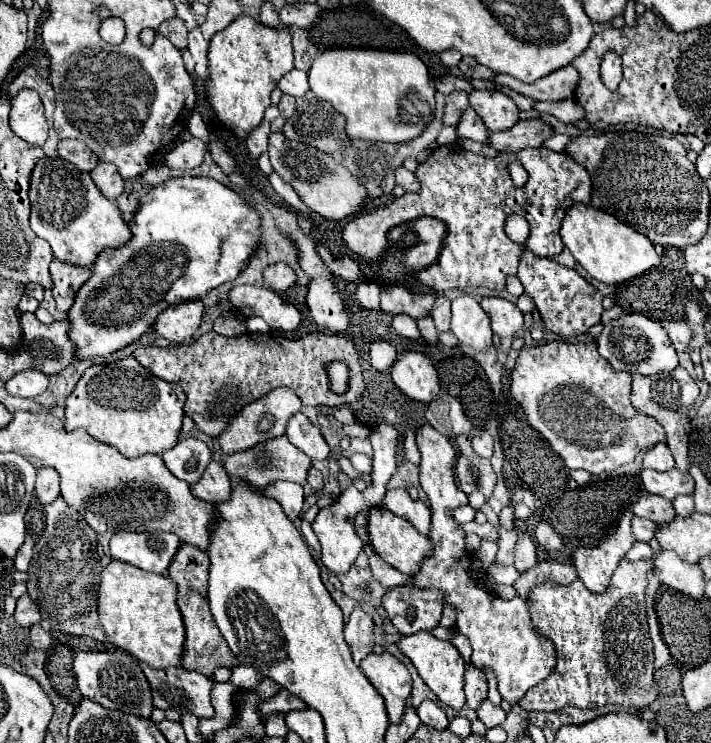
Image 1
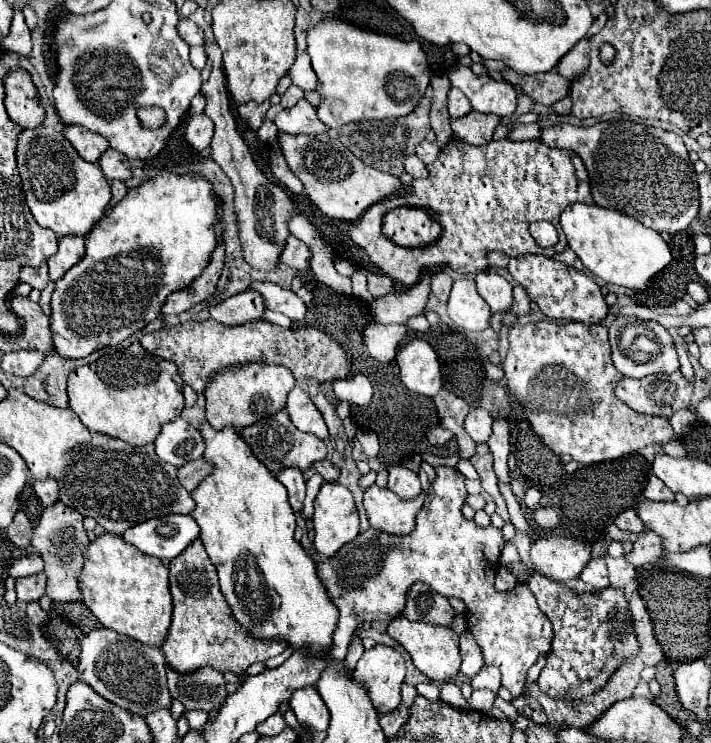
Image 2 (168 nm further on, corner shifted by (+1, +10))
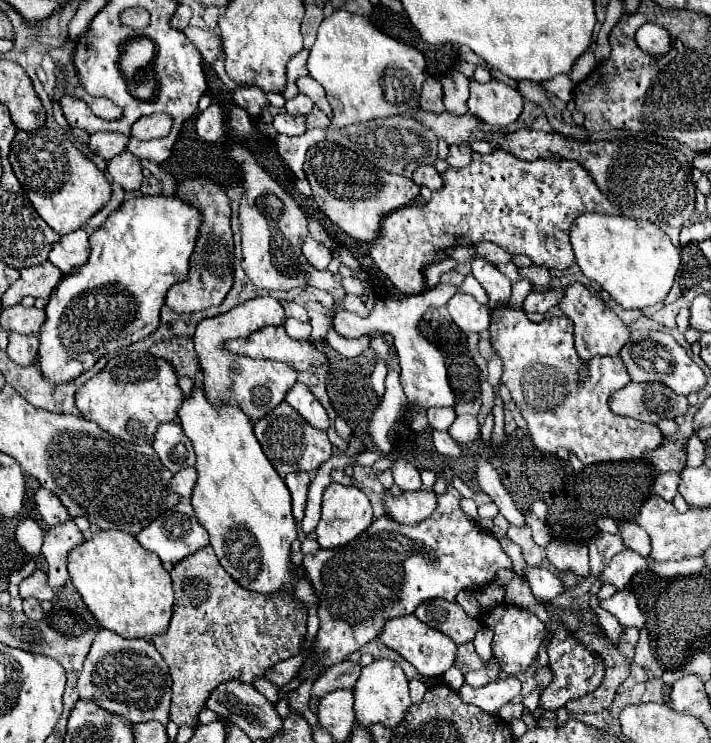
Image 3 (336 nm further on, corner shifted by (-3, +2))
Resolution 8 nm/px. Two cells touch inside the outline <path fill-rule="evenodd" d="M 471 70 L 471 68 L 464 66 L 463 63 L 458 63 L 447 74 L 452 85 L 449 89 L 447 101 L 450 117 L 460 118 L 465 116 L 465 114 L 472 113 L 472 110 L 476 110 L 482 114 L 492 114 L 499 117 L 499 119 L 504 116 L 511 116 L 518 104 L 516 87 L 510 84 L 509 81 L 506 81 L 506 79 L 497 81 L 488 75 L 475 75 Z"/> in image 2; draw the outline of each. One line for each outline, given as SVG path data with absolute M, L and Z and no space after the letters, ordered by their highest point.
M456 64L448 72L452 87L461 90L473 110L503 118L511 116L517 108L516 87L506 79L497 81L488 75L475 75L464 64Z
M451 87L448 95L448 113L450 117L460 118L465 114L472 113L473 108L468 102L467 96L461 92L461 90Z

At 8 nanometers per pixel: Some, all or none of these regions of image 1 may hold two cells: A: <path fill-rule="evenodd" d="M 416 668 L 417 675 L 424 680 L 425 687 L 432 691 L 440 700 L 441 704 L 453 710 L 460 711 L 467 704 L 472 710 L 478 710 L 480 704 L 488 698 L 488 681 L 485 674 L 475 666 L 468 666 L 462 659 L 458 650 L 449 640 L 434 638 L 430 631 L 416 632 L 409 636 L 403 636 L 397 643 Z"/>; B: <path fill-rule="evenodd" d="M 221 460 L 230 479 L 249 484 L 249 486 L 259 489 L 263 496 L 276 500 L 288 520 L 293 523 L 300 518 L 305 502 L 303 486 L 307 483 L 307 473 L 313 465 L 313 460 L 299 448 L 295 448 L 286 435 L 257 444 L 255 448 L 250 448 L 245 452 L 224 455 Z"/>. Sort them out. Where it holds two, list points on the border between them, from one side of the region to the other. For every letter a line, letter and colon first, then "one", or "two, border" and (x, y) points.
A: two, border (468, 666), (464, 672), (463, 686), (466, 703)
B: two, border (302, 486), (294, 481), (277, 480), (259, 489)

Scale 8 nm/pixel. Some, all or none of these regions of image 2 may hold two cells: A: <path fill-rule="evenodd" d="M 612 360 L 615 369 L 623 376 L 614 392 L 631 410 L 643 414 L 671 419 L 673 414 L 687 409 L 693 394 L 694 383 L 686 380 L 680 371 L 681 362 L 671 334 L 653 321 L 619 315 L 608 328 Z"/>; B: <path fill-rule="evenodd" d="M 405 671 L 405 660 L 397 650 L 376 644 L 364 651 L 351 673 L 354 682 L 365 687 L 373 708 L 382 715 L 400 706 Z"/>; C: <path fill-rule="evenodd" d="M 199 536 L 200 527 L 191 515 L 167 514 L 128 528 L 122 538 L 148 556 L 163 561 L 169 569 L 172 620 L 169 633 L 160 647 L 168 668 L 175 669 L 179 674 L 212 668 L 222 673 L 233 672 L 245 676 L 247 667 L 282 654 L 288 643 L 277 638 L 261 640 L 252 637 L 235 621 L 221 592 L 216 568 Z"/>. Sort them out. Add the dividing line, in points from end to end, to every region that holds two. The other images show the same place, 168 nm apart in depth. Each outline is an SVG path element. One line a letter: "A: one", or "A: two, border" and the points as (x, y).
A: two, border (680, 371), (650, 373), (639, 378), (623, 377)
B: one
C: two, border (198, 539), (196, 538), (167, 564)

